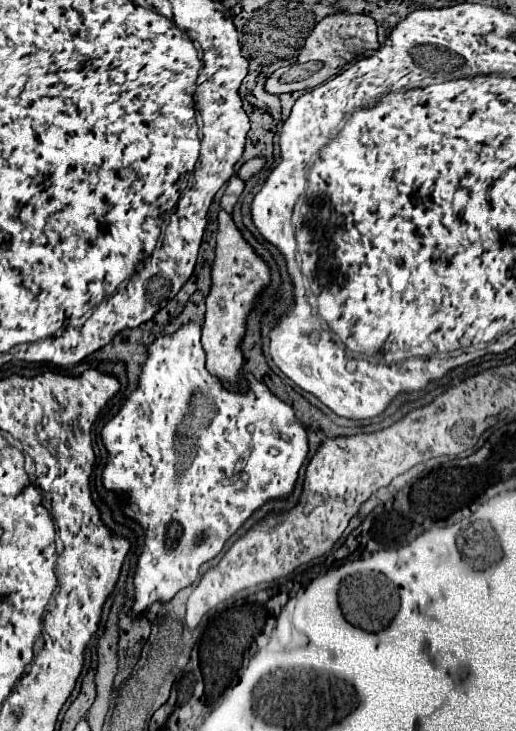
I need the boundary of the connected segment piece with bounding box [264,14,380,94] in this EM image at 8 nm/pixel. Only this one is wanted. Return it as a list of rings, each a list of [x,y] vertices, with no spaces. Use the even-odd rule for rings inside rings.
[[[332,14],[326,16],[322,22],[318,22],[312,30],[312,34],[306,38],[304,48],[298,52],[298,58],[290,70],[276,70],[272,72],[266,82],[264,90],[270,94],[284,94],[294,90],[310,90],[318,84],[324,84],[332,76],[340,74],[344,66],[348,66],[354,58],[358,58],[366,50],[376,50],[378,36],[376,36],[376,22],[364,14],[352,16],[352,14]]]

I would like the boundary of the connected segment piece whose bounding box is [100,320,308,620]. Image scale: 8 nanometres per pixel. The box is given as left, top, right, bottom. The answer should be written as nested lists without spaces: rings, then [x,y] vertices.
[[[186,322],[182,324],[174,334],[166,334],[156,338],[150,346],[148,346],[148,358],[142,366],[140,372],[140,380],[138,380],[138,388],[126,398],[126,402],[122,404],[122,408],[114,414],[112,420],[108,420],[102,430],[100,430],[100,438],[106,446],[108,458],[106,458],[106,466],[102,468],[102,484],[106,490],[116,490],[116,494],[122,494],[122,512],[124,516],[128,516],[130,520],[138,522],[144,530],[144,548],[140,552],[136,570],[134,570],[134,600],[132,600],[132,618],[140,618],[154,602],[166,604],[170,602],[182,588],[190,586],[196,578],[198,578],[198,570],[204,562],[214,560],[220,550],[224,548],[226,540],[236,534],[236,530],[266,502],[270,500],[286,500],[298,480],[298,472],[308,456],[308,432],[306,426],[302,422],[298,422],[298,418],[294,416],[294,410],[284,404],[280,398],[276,398],[268,386],[264,386],[262,382],[258,382],[252,374],[244,374],[246,382],[248,382],[248,390],[246,392],[232,392],[228,390],[220,378],[216,378],[214,374],[210,374],[204,366],[204,350],[200,344],[200,324],[198,322]]]

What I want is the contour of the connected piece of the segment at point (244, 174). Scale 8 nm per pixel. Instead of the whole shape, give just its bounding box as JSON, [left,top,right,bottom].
[238,158,264,180]

